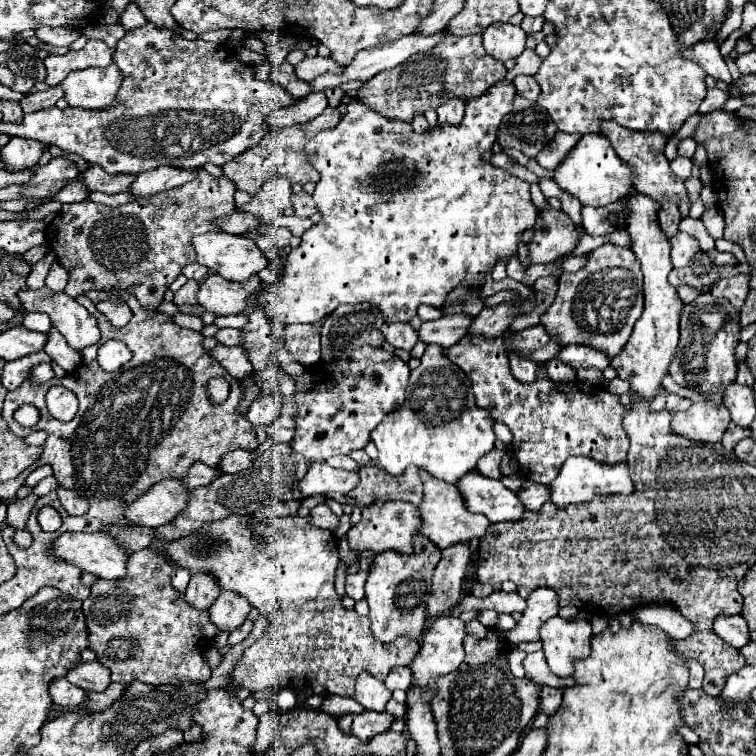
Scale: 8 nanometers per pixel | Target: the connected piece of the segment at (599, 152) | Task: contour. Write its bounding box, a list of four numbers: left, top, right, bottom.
[553,135,633,207]

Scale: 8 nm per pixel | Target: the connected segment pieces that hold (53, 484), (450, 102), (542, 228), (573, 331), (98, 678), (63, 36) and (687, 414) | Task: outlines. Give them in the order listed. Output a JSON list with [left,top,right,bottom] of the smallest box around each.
[[33,477,57,497],[437,97,465,123],[529,207,579,263],[541,243,643,357],[67,661,111,691],[35,27,81,47],[671,401,731,441]]

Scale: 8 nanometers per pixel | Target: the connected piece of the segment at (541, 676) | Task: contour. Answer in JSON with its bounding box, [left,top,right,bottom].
[523,651,573,689]

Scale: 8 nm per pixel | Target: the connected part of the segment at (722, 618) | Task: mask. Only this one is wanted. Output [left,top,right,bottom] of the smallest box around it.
[713,615,751,649]

